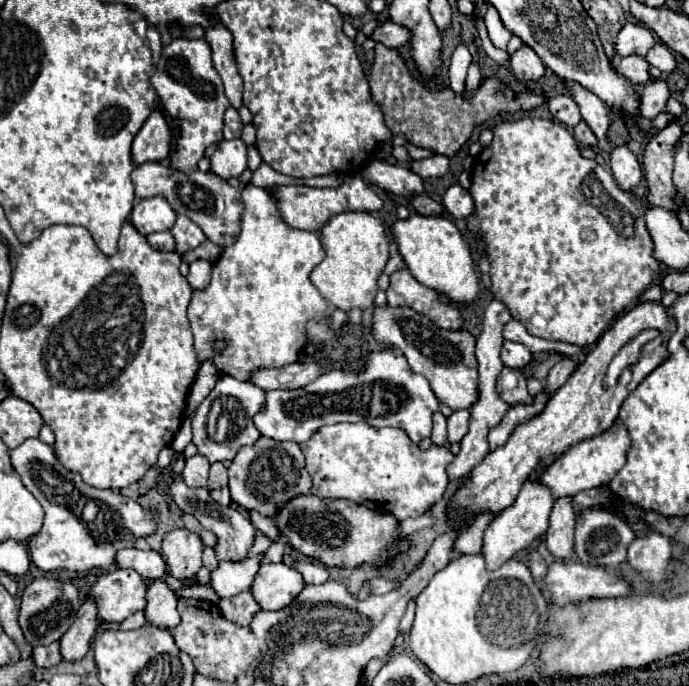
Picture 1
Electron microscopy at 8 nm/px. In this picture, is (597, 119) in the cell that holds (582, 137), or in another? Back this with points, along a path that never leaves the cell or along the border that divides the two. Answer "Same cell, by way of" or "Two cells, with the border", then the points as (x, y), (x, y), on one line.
Two cells, with the border (581, 120), (584, 120), (590, 126), (590, 129), (592, 129), (594, 135), (596, 135), (596, 137), (601, 142)

